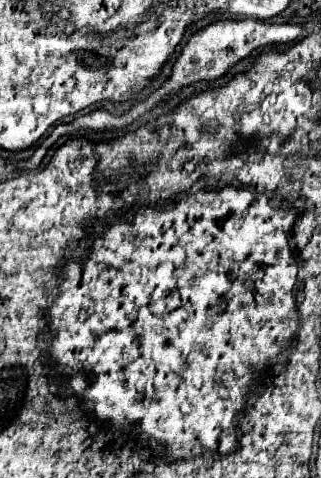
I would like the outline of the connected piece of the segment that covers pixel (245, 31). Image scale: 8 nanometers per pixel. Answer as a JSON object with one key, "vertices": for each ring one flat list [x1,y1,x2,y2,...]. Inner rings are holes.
{"vertices":[[219,20,219,22,213,22,205,28,199,28,191,34,189,42,185,44,185,48,181,50,179,58,175,60,175,68,171,72,171,76,165,80,165,84,161,88,157,88,145,102,139,102,139,104,133,104,133,108,121,116,115,116,111,114,109,110,93,110,89,114,85,114,83,118,77,120,77,124,65,124,63,130,53,130,51,136,41,144,37,146,37,150,33,152,33,156,25,162,29,162,33,168,39,166,39,162,43,160,43,156,47,154,47,150,57,142,59,136,63,134,71,134,75,130,81,128,93,128,93,130,105,130,105,128,119,128,119,126,125,126,129,122,133,122,135,118,139,118,143,112,147,112,149,108,153,108,157,102,165,100,171,92,177,92,181,86,187,86,191,82,199,82,199,80,215,80,219,76,223,76,233,64,237,64,239,60,247,58,253,50,265,46,265,44,275,44,275,42,291,42,295,40,297,36,301,34,301,26,295,26,295,24,269,24,269,22,257,22,257,20]]}

